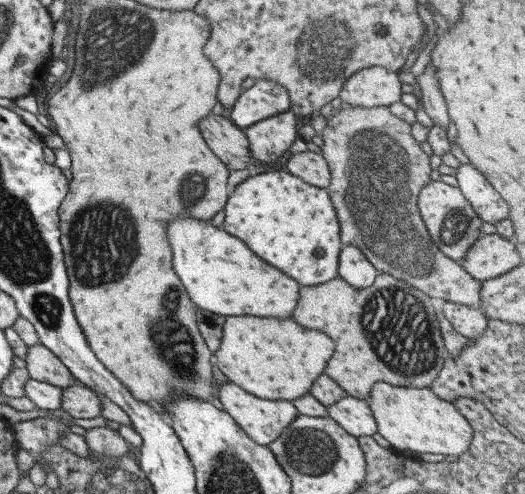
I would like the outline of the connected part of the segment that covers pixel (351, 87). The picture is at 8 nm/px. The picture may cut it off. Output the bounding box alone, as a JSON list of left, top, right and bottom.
[338,66,400,108]

